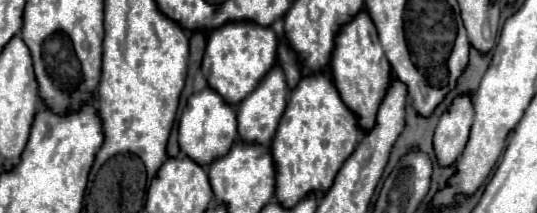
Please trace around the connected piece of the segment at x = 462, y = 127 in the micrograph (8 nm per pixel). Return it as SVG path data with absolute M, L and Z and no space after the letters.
M461 96L453 102L449 112L445 112L437 124L433 148L439 166L453 166L455 160L461 156L467 138L469 128L473 122L473 106L469 96Z

